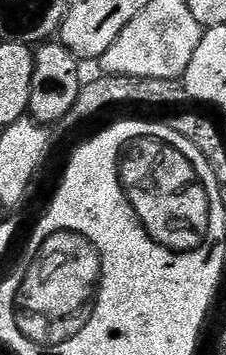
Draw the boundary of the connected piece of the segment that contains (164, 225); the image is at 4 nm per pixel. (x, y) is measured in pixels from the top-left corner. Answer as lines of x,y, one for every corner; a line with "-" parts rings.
136,134
128,140
124,140
118,146
116,154
116,182
118,188
132,210
134,216
140,216
146,220
148,228
154,232
156,238
170,246
178,248
204,248
210,236
210,192
206,186
204,176
196,168
194,160
184,154
184,146
170,144
160,134

